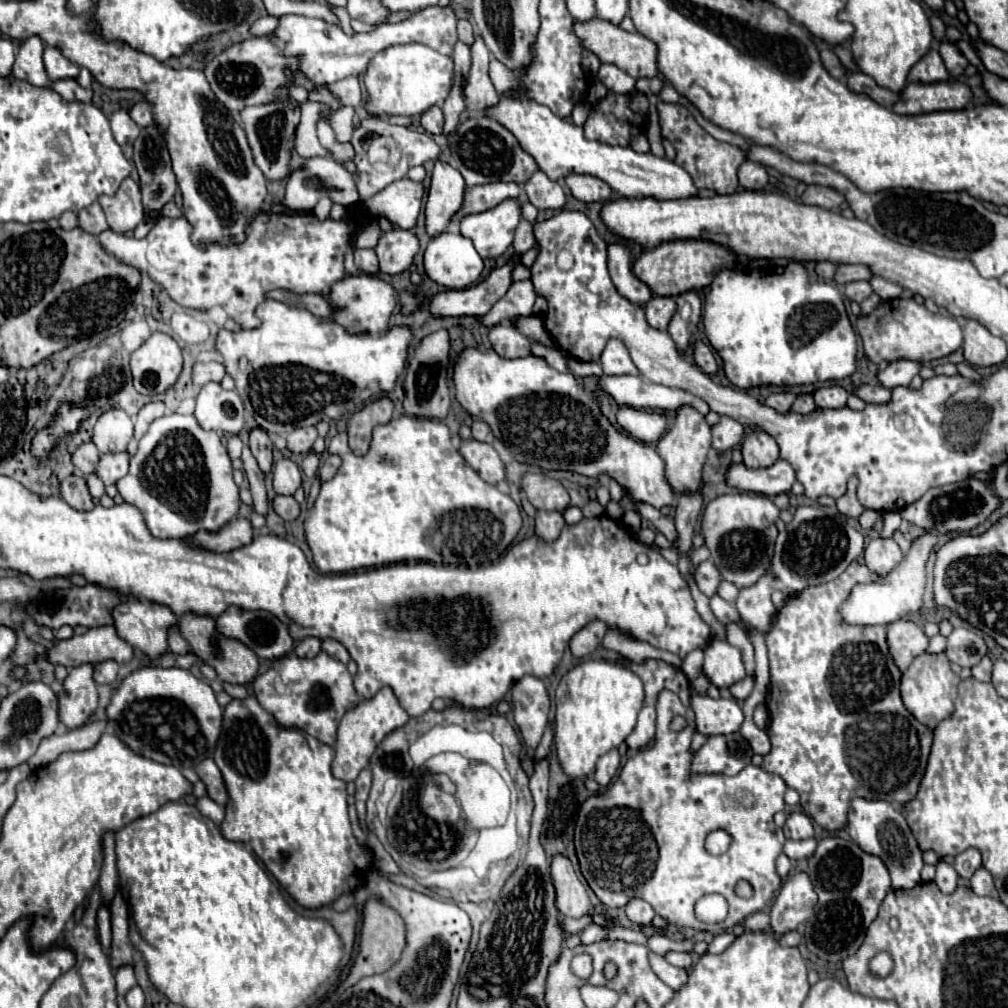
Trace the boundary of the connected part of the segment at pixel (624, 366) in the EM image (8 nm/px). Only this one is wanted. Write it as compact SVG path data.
M611 338L601 354L601 366L605 376L639 376L639 370L635 368L625 344L621 340Z

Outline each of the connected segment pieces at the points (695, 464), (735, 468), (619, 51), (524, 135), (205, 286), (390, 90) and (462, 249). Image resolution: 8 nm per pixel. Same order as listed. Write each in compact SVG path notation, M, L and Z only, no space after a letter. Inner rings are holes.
M683 406L673 426L657 442L657 452L665 462L665 480L669 482L671 490L677 496L687 494L687 492L699 492L703 464L705 464L709 448L711 448L711 428L707 426L705 418L693 408Z
M779 458L769 468L749 470L743 464L733 464L727 470L729 486L735 486L735 488L747 490L747 492L765 494L769 498L775 498L777 494L783 494L783 492L791 492L793 482L795 482L795 470L783 458Z
M595 18L595 20L591 20L591 24L583 24L583 28L579 28L579 24L575 24L575 34L581 38L583 48L597 54L601 62L615 64L617 68L621 68L623 72L627 72L635 80L655 78L659 74L659 68L657 68L657 44L653 40L645 38L639 32L625 32L615 24L607 24L605 20Z
M503 94L499 104L491 108L487 116L495 118L507 130L511 130L521 148L535 158L539 170L543 170L551 180L563 178L567 174L589 174L607 182L613 192L627 198L653 196L659 200L681 200L699 194L691 176L675 162L667 158L657 158L651 152L637 154L629 146L623 148L587 140L583 136L583 128L555 116L547 106L541 106L523 96Z
M263 212L249 224L247 240L235 248L213 244L205 252L199 250L191 242L191 226L185 218L161 218L143 240L127 238L111 230L101 232L97 238L107 254L145 270L177 304L197 310L209 310L219 304L243 328L255 328L259 326L255 308L265 300L263 294L267 290L285 288L297 294L321 294L335 280L341 280L345 276L345 248L351 246L359 228L361 218L357 212L347 222L335 222L331 218L319 222L313 214L287 216Z
M399 44L389 46L375 54L365 74L365 86L369 92L367 112L371 114L399 114L417 116L429 106L441 106L447 88L451 86L453 60L439 54L425 44Z
M459 232L431 238L425 250L425 272L439 286L461 290L479 280L485 264L473 242Z

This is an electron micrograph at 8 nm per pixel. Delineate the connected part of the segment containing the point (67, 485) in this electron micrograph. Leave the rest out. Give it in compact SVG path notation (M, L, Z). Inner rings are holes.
M69 476L67 480L63 480L61 484L61 498L71 504L73 508L79 508L79 510L91 510L95 508L93 504L93 498L89 494L89 488L87 488L87 480L81 478L81 476Z

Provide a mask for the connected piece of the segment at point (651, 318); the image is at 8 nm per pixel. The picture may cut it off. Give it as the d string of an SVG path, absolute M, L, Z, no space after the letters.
M653 296L645 304L647 322L649 322L649 326L653 326L657 330L667 330L675 310L677 310L677 306L675 306L673 298L665 298L665 296Z

